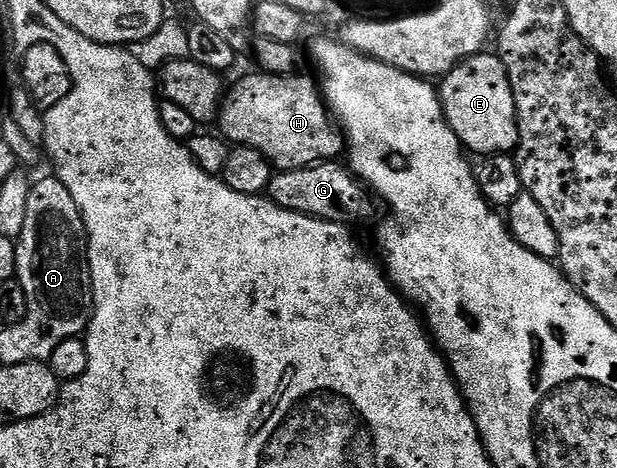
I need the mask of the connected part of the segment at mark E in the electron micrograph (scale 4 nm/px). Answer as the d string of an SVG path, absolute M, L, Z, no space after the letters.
M497 53L474 54L452 67L441 79L440 93L452 132L456 132L471 155L489 156L517 151L518 109L510 77Z

